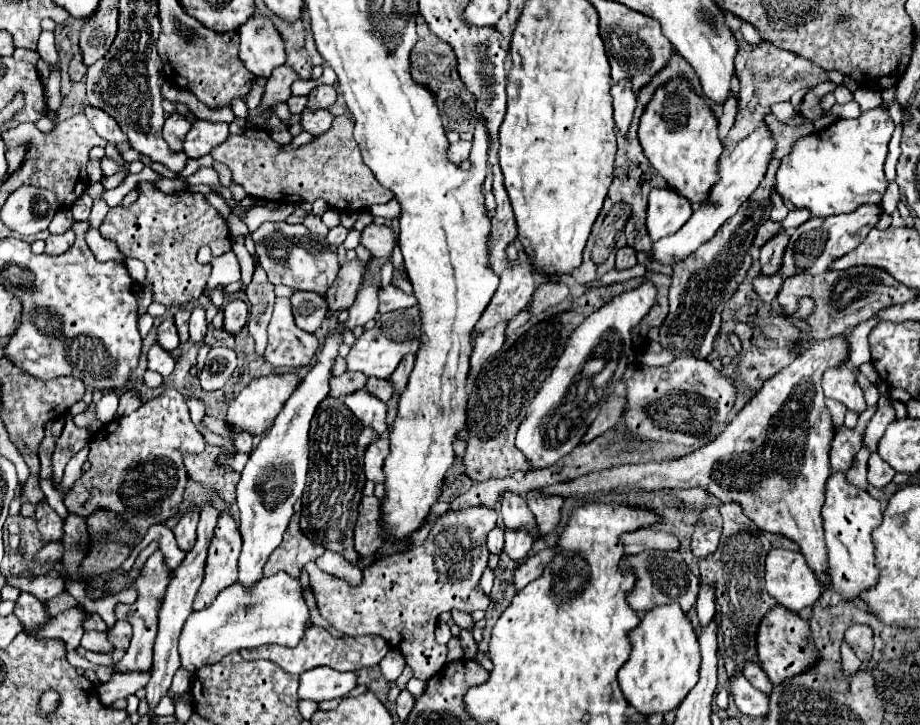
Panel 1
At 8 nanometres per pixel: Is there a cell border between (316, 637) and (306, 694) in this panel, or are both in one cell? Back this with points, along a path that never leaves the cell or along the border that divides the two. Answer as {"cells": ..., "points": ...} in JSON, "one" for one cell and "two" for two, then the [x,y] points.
{"cells":"two","points":[[299,675],[303,675],[308,671],[318,668],[319,666],[328,666],[329,668],[334,668],[338,671],[356,671]]}

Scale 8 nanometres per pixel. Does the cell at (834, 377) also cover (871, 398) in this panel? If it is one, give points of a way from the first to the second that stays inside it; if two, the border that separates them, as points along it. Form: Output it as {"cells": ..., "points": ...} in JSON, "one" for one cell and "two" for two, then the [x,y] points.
{"cells":"two","points":[[858,373],[857,382],[860,384],[861,390],[863,391],[867,408]]}

